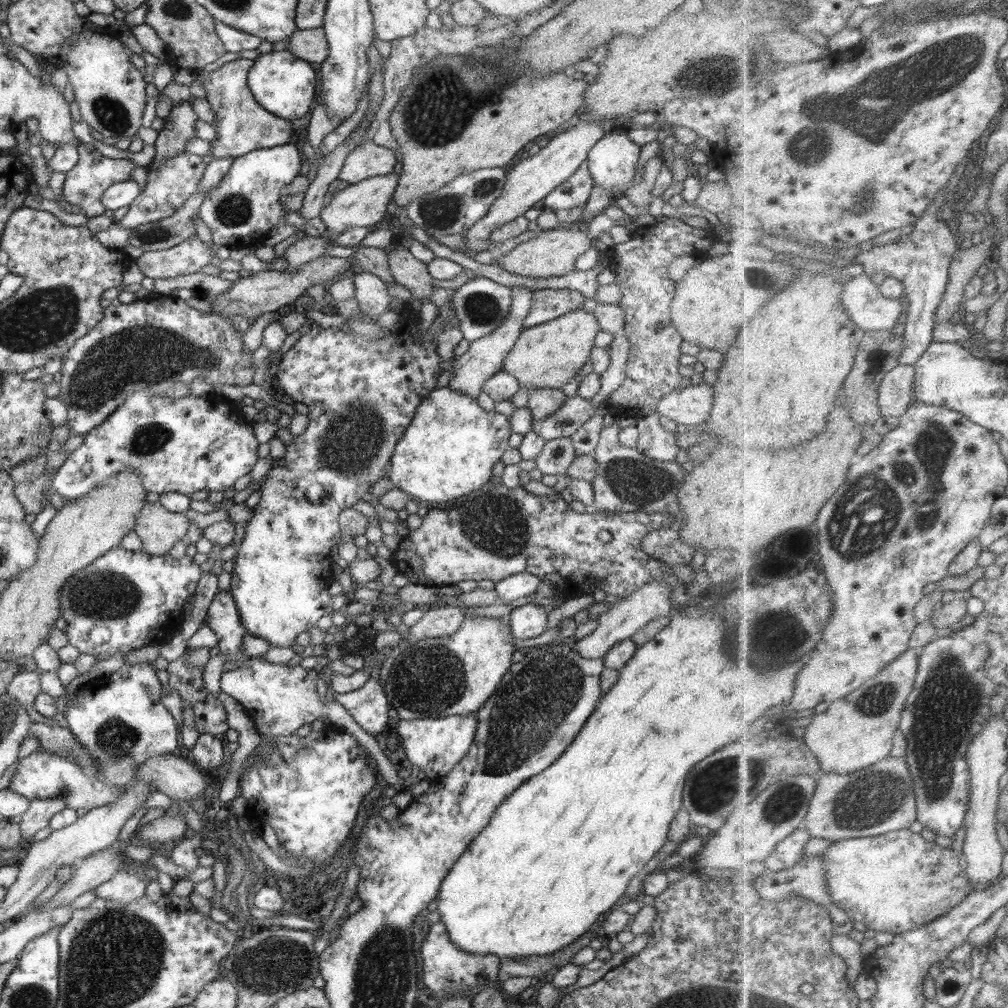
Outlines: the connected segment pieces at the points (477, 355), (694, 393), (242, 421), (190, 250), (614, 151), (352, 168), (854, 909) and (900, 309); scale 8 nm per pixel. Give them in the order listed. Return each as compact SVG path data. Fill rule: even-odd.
M512 286L512 309L508 313L508 317L492 331L489 335L476 339L470 343L470 348L466 353L456 359L451 371L448 387L461 393L466 393L469 397L477 399L483 390L483 384L492 378L492 375L499 373L503 369L503 363L508 355L508 351L514 346L520 333L525 326L524 319L532 308L532 294L535 290L524 286Z
M706 383L673 390L658 401L657 414L689 428L704 427L713 410L714 389Z
M136 391L120 404L104 422L84 435L84 442L68 455L58 467L51 488L65 501L72 501L92 492L108 477L116 477L120 471L136 471L140 475L142 488L156 494L180 493L189 496L196 490L209 493L223 492L246 476L258 461L258 440L253 426L238 408L226 406L224 400L216 404L202 396L188 395L172 399L172 394L156 395L150 391Z
M194 235L166 250L144 251L136 262L144 276L165 279L202 271L204 266L212 263L214 255L215 246Z
M623 129L604 135L586 161L594 184L612 189L615 197L624 195L635 178L640 151Z
M365 140L348 154L339 178L353 185L367 178L392 173L399 161L399 154L390 148Z
M898 829L879 837L842 840L821 856L828 864L828 880L836 902L868 928L876 932L891 932L896 936L932 924L959 907L976 890L984 888L972 882L968 874L970 862L964 851L957 853L951 847L939 846L936 841L929 842L922 833L910 829Z
M868 273L852 279L843 297L854 322L867 331L892 330L896 324L900 324L900 318L906 310L905 299L884 296L881 286Z

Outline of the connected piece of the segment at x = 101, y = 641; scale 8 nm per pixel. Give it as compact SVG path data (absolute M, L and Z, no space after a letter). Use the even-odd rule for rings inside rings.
M122 547L109 550L74 574L60 590L59 608L61 617L68 623L65 634L69 644L100 661L118 652L126 654L137 648L165 642L180 630L185 605L194 596L202 574L200 566L190 556L176 559L169 555L152 557L142 551L132 552Z

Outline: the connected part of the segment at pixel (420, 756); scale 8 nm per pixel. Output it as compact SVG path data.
M474 714L444 718L404 720L394 718L392 728L400 737L405 754L412 764L421 768L426 778L437 779L450 772L468 754L478 721Z

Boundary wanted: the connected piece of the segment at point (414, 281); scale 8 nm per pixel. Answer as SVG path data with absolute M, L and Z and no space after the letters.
M404 242L394 243L387 248L389 269L395 283L402 284L410 290L412 298L431 301L435 287L432 275L428 273L427 263L418 260Z

